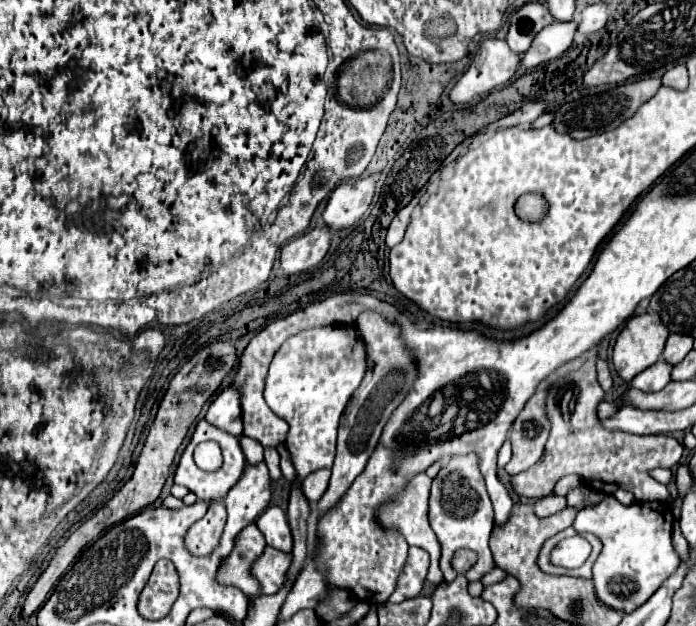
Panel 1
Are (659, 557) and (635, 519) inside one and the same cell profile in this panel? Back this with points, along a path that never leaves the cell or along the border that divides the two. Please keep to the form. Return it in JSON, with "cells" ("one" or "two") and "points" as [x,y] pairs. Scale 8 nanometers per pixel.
{"cells":"one","points":[[660,556]]}

